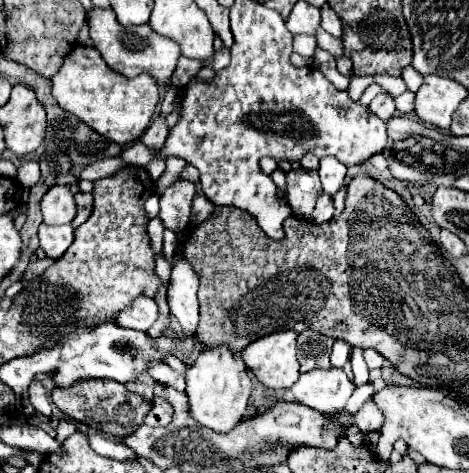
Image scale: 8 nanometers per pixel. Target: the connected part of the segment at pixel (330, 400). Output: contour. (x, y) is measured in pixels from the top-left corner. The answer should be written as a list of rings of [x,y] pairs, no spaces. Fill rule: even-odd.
[[[330,368],[300,374],[298,382],[290,390],[300,404],[320,412],[336,412],[346,406],[354,388],[354,382],[348,380],[342,368]]]

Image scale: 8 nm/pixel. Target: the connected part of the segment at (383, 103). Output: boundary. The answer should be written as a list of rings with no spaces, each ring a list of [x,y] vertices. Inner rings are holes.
[[[382,92],[382,94],[378,94],[372,102],[370,102],[370,112],[374,112],[378,118],[382,118],[382,120],[386,120],[386,118],[390,118],[390,116],[394,116],[396,114],[396,106],[394,106],[394,96],[392,94],[388,94],[388,92]]]

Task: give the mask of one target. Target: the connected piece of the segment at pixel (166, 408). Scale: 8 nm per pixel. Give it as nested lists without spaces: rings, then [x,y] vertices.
[[[154,398],[154,406],[148,412],[148,416],[144,418],[144,424],[148,424],[148,426],[166,426],[166,424],[170,424],[172,414],[174,414],[174,408],[170,406],[168,400]]]

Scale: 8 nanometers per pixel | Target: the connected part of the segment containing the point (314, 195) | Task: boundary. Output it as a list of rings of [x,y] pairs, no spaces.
[[[298,168],[298,170],[288,172],[286,196],[288,196],[288,204],[292,206],[292,210],[298,218],[304,218],[304,220],[310,218],[320,194],[322,194],[320,176],[316,170]]]

